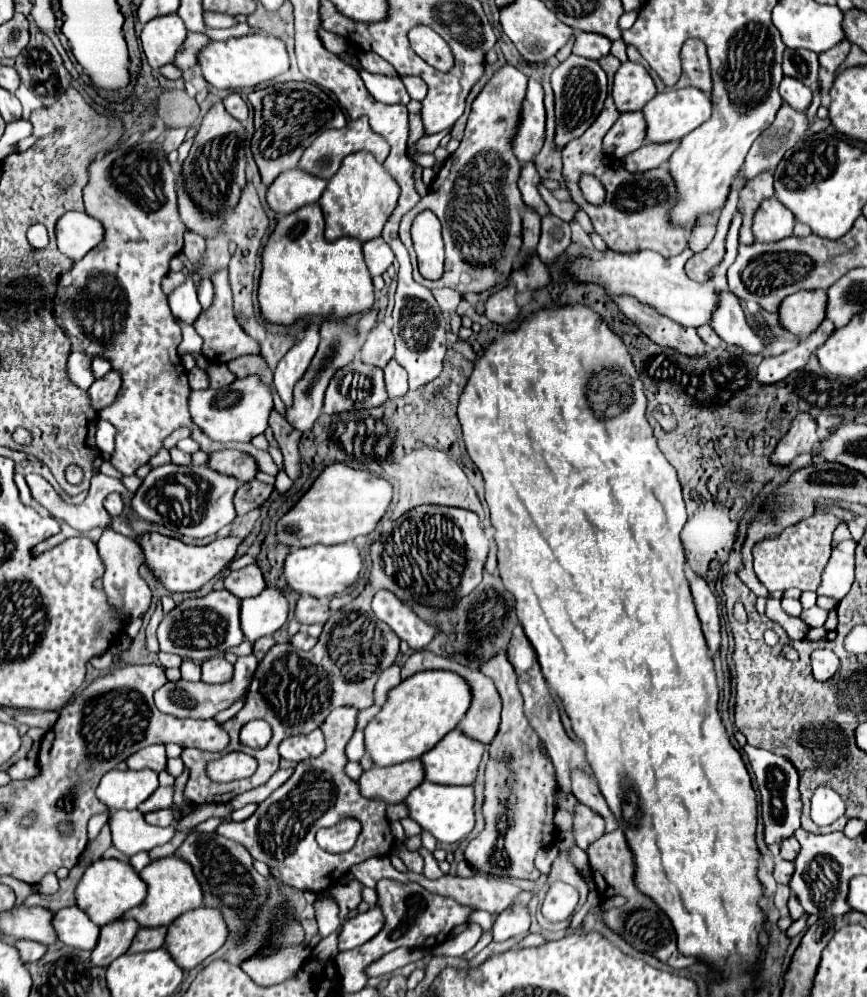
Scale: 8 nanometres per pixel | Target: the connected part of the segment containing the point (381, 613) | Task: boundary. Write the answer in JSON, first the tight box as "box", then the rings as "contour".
{"box":[372,590,438,650],"contour":[[[388,590],[376,592],[376,596],[372,600],[372,610],[412,650],[426,648],[432,642],[432,638],[436,636],[436,632],[438,632],[434,626],[430,626],[428,622],[418,618],[418,614],[412,608],[408,608],[406,604],[396,600],[396,596],[392,592],[388,592]]]}

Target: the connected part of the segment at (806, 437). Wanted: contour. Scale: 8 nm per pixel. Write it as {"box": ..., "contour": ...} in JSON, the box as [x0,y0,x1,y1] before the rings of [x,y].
{"box":[770,414,820,468],"contour":[[[800,414],[800,416],[794,418],[788,434],[774,448],[774,452],[770,456],[770,462],[774,466],[786,468],[798,456],[810,454],[818,442],[820,442],[820,438],[816,434],[816,422],[808,414]]]}

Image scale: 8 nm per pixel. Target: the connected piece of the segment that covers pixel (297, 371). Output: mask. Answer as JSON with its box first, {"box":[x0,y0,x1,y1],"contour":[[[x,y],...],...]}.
{"box":[274,324,318,406],"contour":[[[306,324],[302,340],[296,342],[294,348],[284,354],[284,358],[280,358],[274,370],[274,388],[286,406],[292,404],[292,388],[310,366],[310,360],[318,348],[318,340],[318,324]]]}

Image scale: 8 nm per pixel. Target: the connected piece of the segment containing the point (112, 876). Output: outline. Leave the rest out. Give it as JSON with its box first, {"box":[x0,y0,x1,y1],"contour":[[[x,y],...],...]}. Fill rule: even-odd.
{"box":[76,858,146,926],"contour":[[[100,858],[88,866],[82,880],[76,886],[76,902],[90,916],[96,926],[118,920],[126,910],[138,906],[146,898],[146,884],[140,874],[130,866],[130,862],[116,858]]]}

